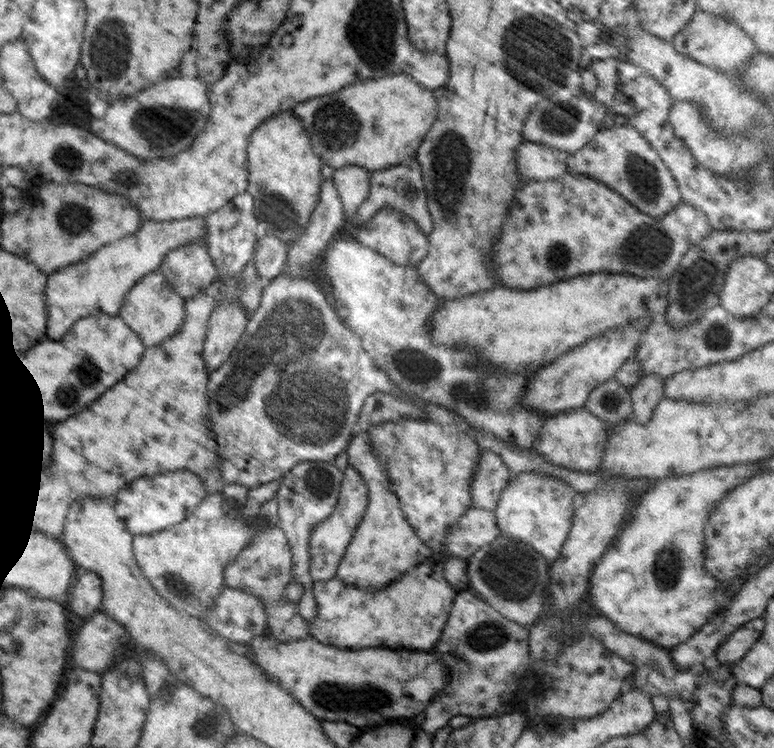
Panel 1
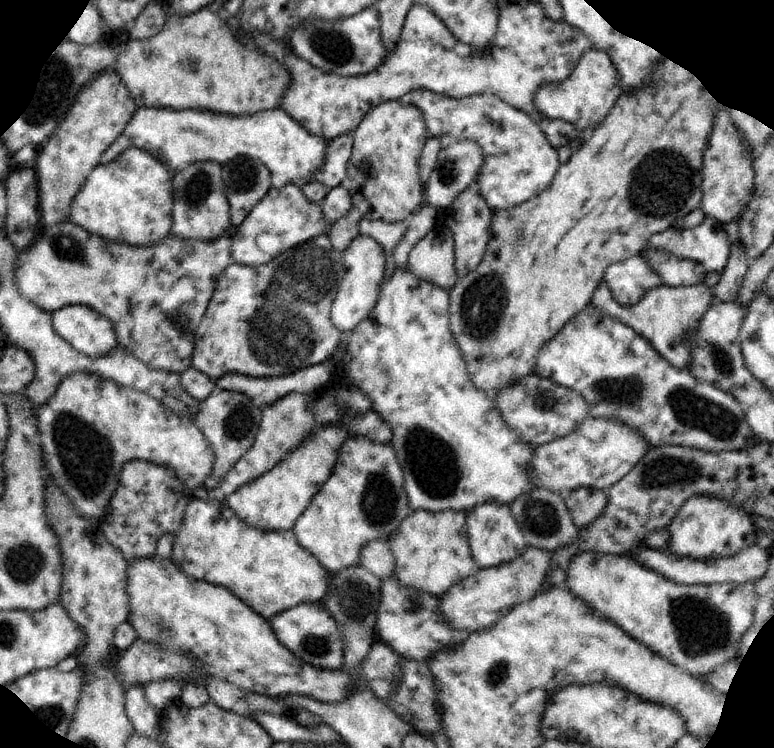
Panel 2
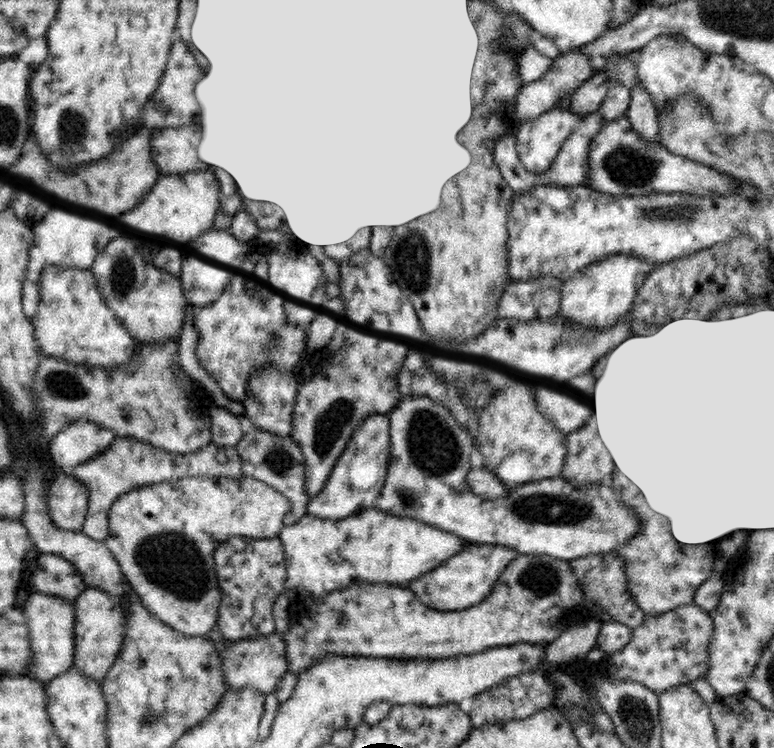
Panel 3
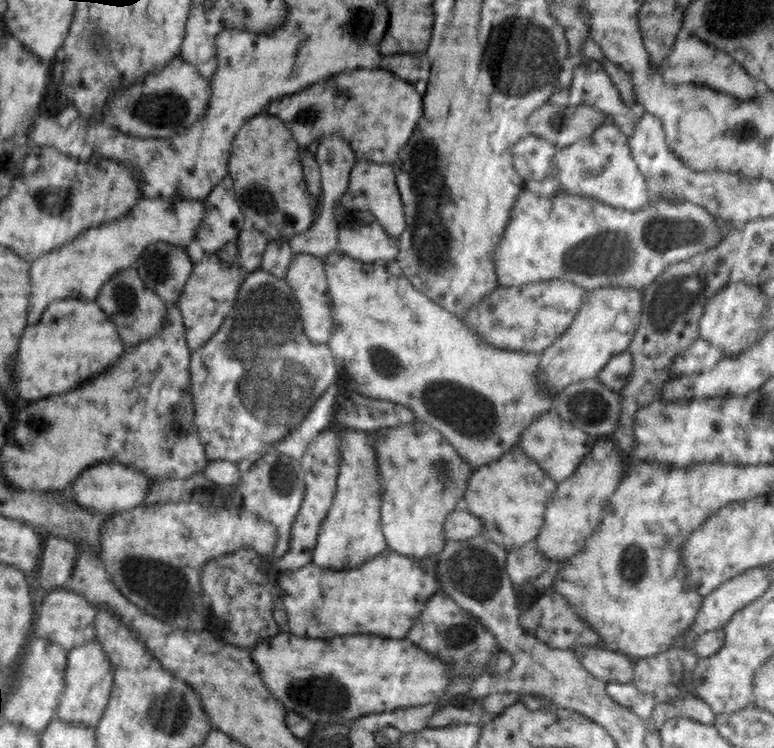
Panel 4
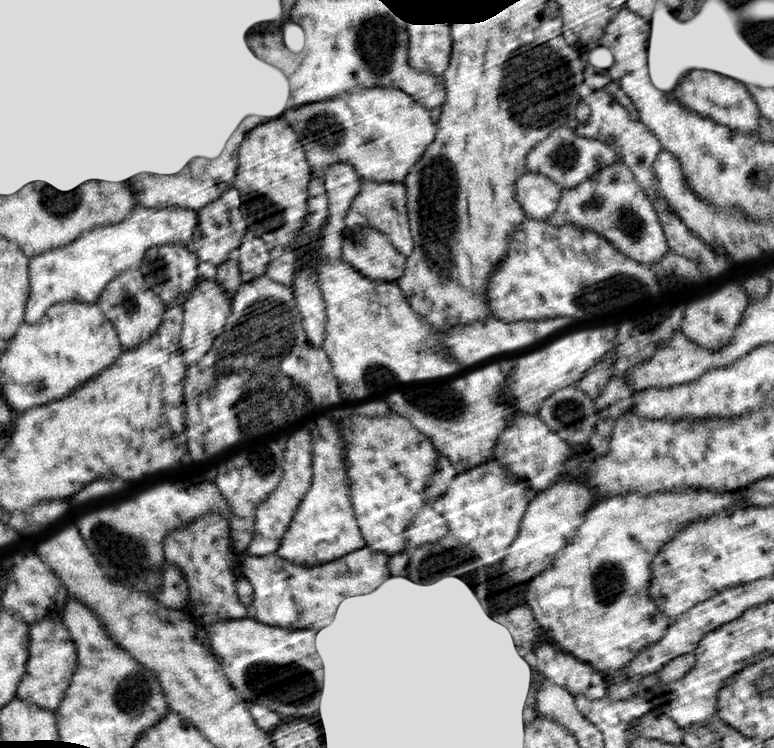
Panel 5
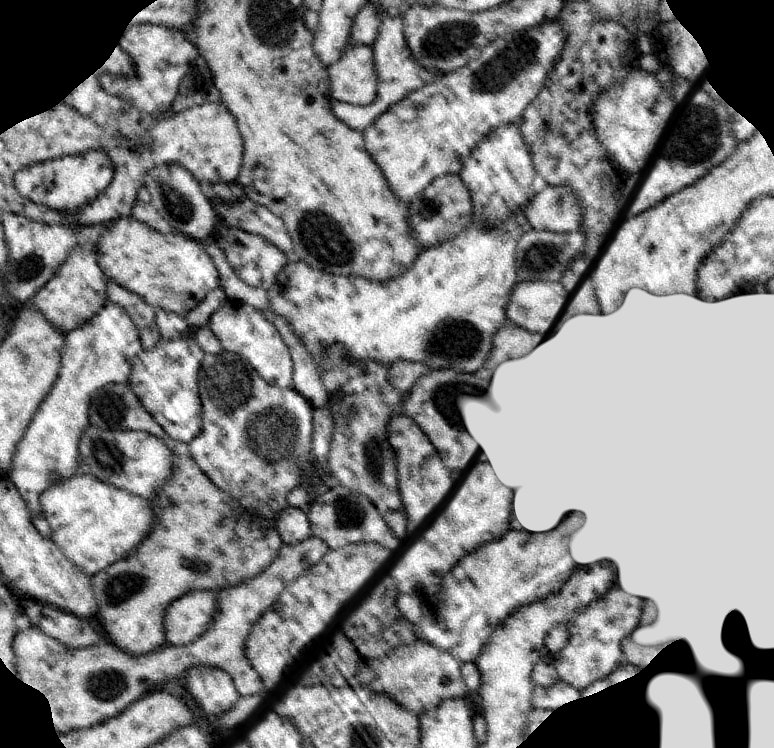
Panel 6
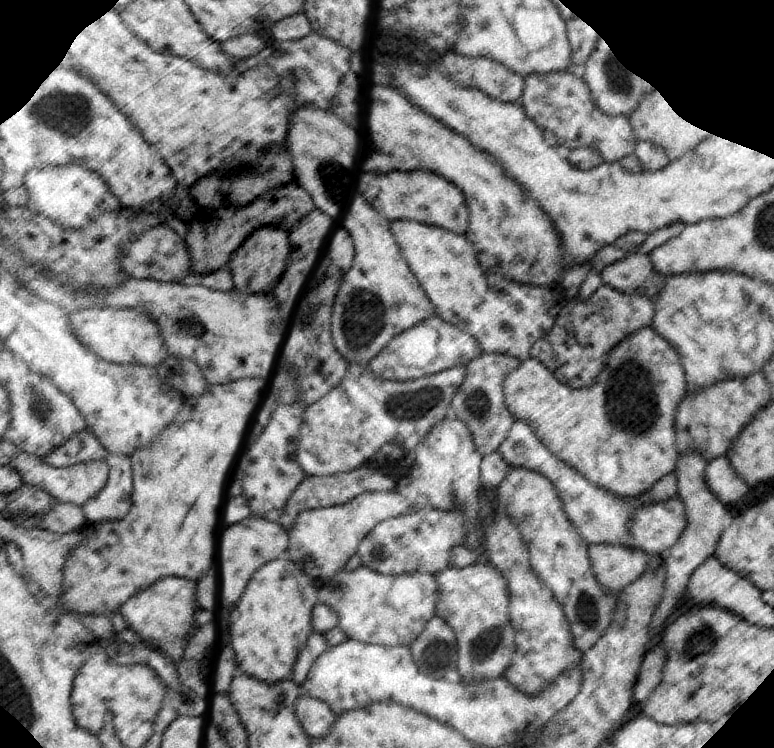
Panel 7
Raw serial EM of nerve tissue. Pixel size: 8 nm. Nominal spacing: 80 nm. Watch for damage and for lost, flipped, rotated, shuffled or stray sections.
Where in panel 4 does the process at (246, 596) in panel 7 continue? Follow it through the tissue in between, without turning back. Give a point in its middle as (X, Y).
(264, 164)

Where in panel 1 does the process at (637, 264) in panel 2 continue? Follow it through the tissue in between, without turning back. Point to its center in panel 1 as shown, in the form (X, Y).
(537, 162)

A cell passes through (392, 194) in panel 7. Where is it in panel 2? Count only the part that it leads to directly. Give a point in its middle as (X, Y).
(309, 632)

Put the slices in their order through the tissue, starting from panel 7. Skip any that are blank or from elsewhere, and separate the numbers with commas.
7, 3, 6, 2, 4, 5, 1

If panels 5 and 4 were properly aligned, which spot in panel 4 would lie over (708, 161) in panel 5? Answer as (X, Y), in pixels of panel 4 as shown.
(698, 120)

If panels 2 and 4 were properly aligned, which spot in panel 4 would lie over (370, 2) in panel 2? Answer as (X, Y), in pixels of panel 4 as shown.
(175, 53)

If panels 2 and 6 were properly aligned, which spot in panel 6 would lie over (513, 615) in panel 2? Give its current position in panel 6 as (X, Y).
(602, 308)

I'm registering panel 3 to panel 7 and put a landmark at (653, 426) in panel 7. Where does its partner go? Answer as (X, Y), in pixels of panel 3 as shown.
(146, 564)

